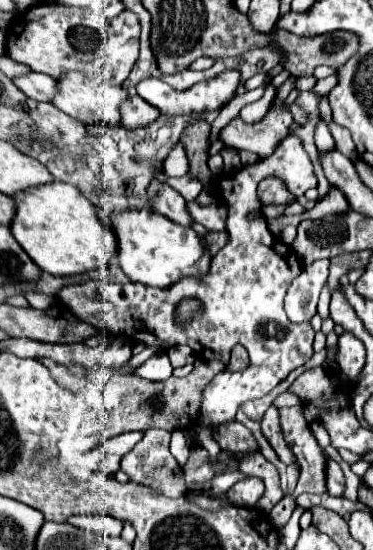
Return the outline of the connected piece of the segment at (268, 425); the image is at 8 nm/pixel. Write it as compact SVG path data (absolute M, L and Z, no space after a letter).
M270 407L270 409L264 413L264 419L262 419L262 435L268 439L268 443L272 445L272 449L274 449L284 461L294 463L294 457L292 457L288 445L284 443L284 435L282 435L282 429L280 429L280 417L278 417L278 409L276 409L276 407Z

